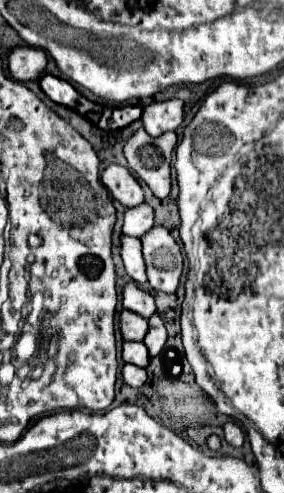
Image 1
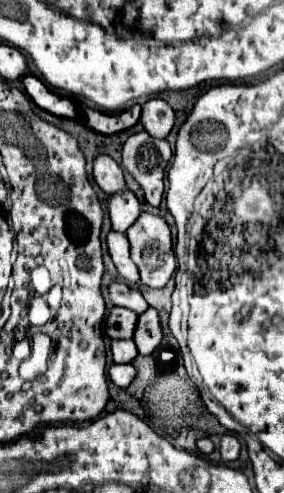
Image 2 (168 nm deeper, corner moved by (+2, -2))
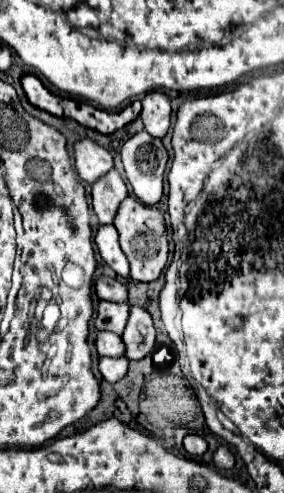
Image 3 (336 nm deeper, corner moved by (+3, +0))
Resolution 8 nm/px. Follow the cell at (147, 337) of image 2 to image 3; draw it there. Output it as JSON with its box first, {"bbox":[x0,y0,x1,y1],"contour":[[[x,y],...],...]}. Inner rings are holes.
{"bbox":[121,306,155,360],"contour":[[[131,306],[131,314],[121,334],[125,342],[125,358],[127,360],[141,360],[145,358],[155,346],[155,326],[151,314],[141,306]]]}

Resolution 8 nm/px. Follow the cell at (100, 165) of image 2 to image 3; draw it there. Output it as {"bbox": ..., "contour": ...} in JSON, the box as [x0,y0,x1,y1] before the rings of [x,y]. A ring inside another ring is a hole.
{"bbox":[73,138,113,184],"contour":[[[81,138],[75,142],[73,156],[75,156],[75,172],[87,184],[93,184],[113,168],[113,156],[103,146],[99,146],[89,138]]]}

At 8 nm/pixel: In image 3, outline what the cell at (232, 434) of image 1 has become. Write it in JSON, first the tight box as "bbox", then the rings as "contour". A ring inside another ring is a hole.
{"bbox":[213,444,235,470],"contour":[[[221,444],[221,446],[215,450],[215,454],[213,454],[213,464],[215,464],[219,470],[229,470],[229,468],[233,468],[235,456],[233,456],[233,452],[229,450],[229,446]]]}

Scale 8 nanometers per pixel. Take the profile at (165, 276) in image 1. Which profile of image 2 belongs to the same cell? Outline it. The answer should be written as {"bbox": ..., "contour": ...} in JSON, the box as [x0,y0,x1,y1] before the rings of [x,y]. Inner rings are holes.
{"bbox":[126,212,176,288],"contour":[[[142,212],[140,218],[136,220],[136,224],[128,228],[126,236],[130,240],[132,260],[134,260],[134,264],[140,270],[142,284],[148,286],[148,288],[164,288],[166,282],[172,278],[174,268],[176,268],[176,256],[174,256],[172,242],[170,242],[170,228],[164,222],[164,218],[148,214],[148,212]]]}

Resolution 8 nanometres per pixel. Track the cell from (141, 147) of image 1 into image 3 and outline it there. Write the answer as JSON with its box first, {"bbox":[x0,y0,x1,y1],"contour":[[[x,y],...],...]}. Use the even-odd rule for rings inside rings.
{"bbox":[121,130,169,206],"contour":[[[145,130],[137,132],[135,136],[131,136],[123,144],[121,160],[123,160],[123,166],[125,166],[125,176],[127,176],[133,192],[135,192],[135,196],[147,206],[157,204],[163,196],[163,174],[165,174],[165,166],[167,166],[167,160],[169,160],[167,150],[161,144],[161,140],[149,136]]]}

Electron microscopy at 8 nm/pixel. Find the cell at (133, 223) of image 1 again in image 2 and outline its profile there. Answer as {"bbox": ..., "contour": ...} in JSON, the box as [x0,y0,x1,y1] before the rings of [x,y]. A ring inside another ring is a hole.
{"bbox":[108,190,142,232],"contour":[[[132,190],[110,196],[108,216],[112,220],[112,230],[126,232],[138,220],[138,214],[142,214],[142,206]]]}

